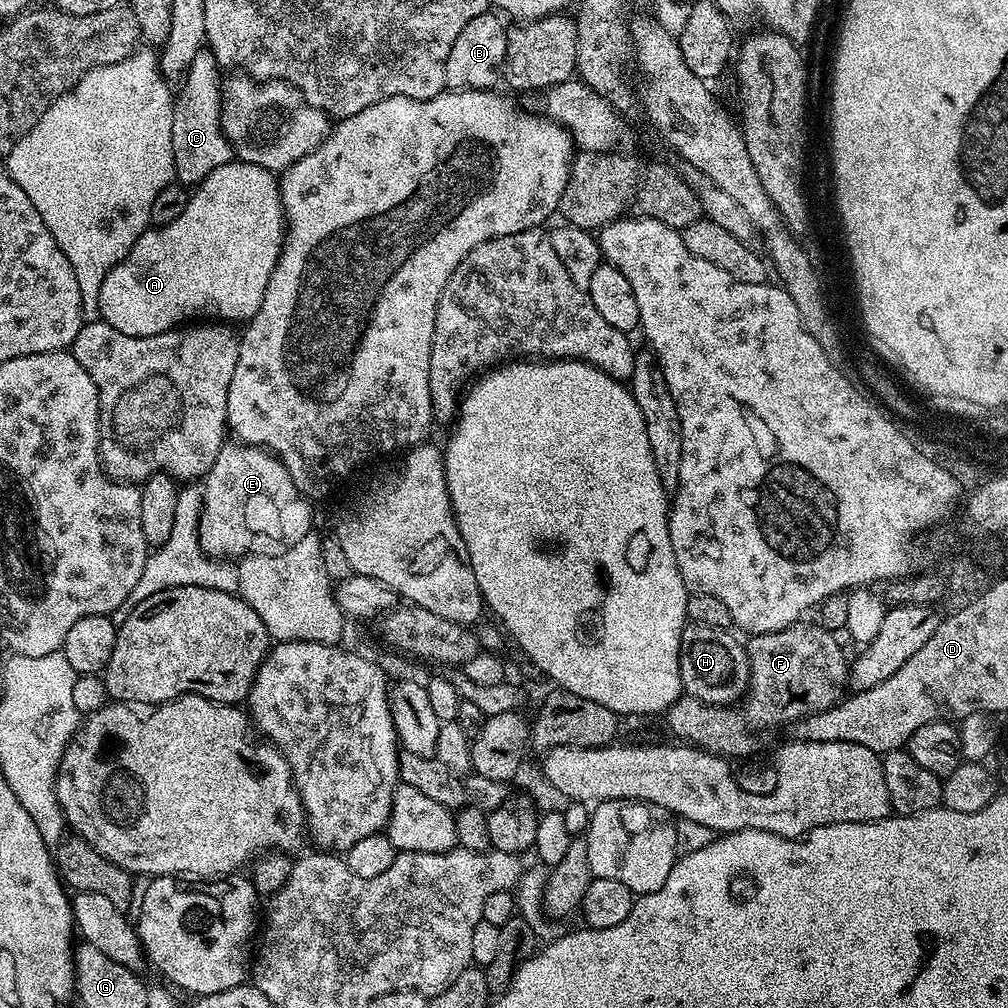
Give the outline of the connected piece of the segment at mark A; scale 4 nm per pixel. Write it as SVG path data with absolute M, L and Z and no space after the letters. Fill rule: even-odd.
M233 158L230 162L218 166L218 170L214 170L198 185L188 197L186 210L182 210L182 214L178 214L178 218L174 218L174 222L149 226L138 238L138 242L134 242L134 246L128 251L126 258L119 260L110 270L110 274L106 274L98 300L98 306L100 307L99 319L110 326L114 326L114 330L118 330L127 336L162 334L163 332L179 329L189 322L199 321L201 318L208 322L236 322L232 320L247 322L251 320L254 314L258 314L258 306L262 306L262 298L266 286L270 282L270 274L274 274L274 266L284 248L285 235L284 207L280 201L280 182L277 173L266 170L262 166L254 166L245 160Z

